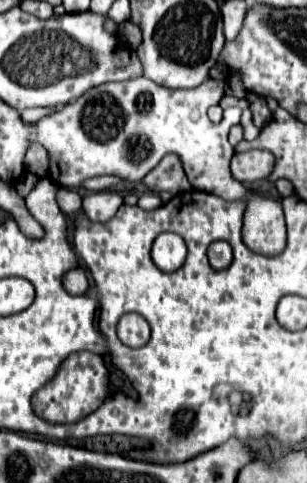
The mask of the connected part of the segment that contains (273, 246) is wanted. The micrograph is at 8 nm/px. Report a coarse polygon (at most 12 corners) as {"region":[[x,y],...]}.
{"region":[[249,199],[243,243],[261,255],[285,249],[277,199]]}

